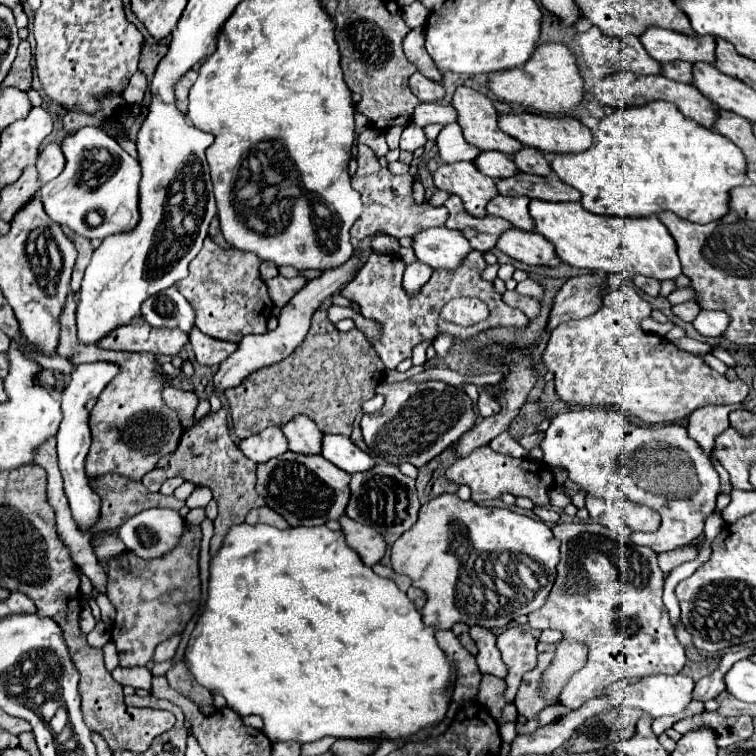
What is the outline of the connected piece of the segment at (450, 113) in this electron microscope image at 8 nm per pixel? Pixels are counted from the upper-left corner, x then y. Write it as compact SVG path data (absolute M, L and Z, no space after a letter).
M423 102L415 108L415 114L413 114L413 124L417 126L427 126L427 124L451 124L457 120L457 112L451 108L451 106L445 106L445 104L439 104L439 102Z

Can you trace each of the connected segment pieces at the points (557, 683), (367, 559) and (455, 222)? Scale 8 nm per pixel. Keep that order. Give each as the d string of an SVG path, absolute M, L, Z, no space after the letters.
M561 642L557 644L557 652L553 658L553 664L543 674L543 686L541 694L543 698L555 702L567 682L567 678L583 668L587 660L587 648L577 642Z
M347 516L339 518L341 526L343 526L343 534L347 538L347 544L361 556L363 564L367 564L369 568L379 564L381 558L385 556L387 550L387 542L383 538L383 534L375 532L375 528L363 526Z
M449 196L449 200L445 202L445 208L449 210L449 218L447 218L445 226L463 232L463 236L467 236L471 248L479 250L479 252L493 250L499 236L511 228L511 224L507 224L507 220L501 220L495 216L475 218L471 214L467 214L459 196Z

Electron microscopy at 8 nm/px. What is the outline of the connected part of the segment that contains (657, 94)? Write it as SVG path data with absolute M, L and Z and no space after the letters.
M631 72L611 74L609 78L605 78L593 86L593 96L603 106L611 106L615 110L627 108L627 106L643 106L643 104L649 104L653 100L665 100L665 102L675 104L683 116L695 120L697 124L701 124L709 130L713 128L717 114L719 114L719 110L693 84L681 84L681 82L669 80L665 76L639 76L639 74L631 74Z

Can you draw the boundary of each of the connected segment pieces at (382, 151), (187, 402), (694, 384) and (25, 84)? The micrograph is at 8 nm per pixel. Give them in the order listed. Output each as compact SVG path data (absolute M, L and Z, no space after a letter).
M365 128L359 138L357 138L359 144L365 144L369 146L377 158L383 158L387 152L389 152L389 147L387 142L385 142L385 132L379 132L377 128Z
M167 384L163 390L163 398L165 398L167 406L171 406L173 410L179 412L185 428L189 428L191 420L193 420L193 412L197 408L197 396L193 392L183 392L183 390L177 390L171 384Z
M619 288L603 298L603 306L587 318L559 324L549 338L543 362L555 374L557 396L569 406L619 406L631 418L647 424L667 424L687 418L693 410L709 404L741 404L747 398L747 384L741 380L727 380L711 370L699 356L679 350L667 338L647 334L639 328L639 320L651 314L645 302L633 288Z
M21 42L17 58L13 62L13 68L7 74L7 78L3 80L1 88L15 86L15 88L19 88L23 92L27 92L31 88L31 56L33 56L33 52L31 52L29 42Z

